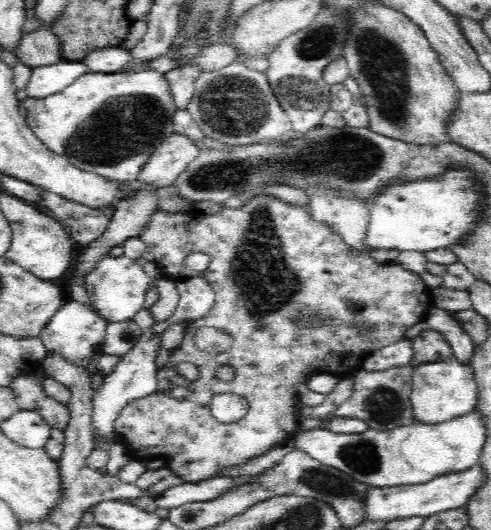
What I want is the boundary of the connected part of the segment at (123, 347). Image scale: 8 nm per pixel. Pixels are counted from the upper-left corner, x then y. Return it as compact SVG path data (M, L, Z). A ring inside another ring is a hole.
M133 319L109 323L102 352L108 356L126 355L138 345L142 335L144 331L134 324Z

